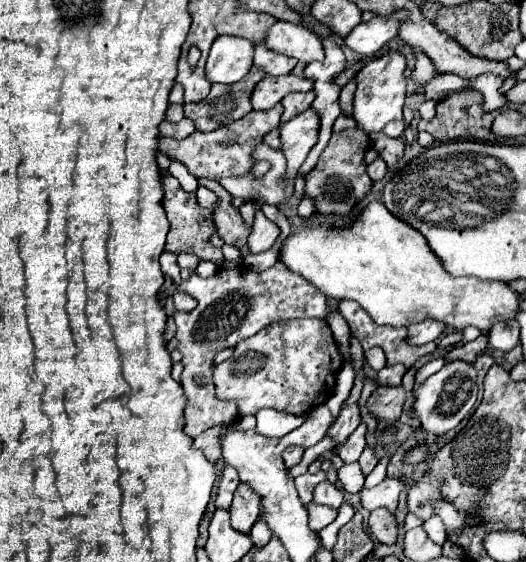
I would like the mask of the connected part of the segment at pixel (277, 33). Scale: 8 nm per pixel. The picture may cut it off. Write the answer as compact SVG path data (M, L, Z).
M275 22L267 30L263 44L267 46L267 50L295 58L303 64L309 64L313 60L323 60L321 38L309 28L299 26L299 24Z

